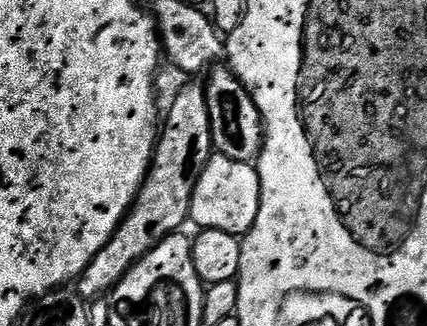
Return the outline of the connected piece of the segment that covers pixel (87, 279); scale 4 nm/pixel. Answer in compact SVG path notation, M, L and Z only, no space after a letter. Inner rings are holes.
M194 80L187 82L190 83L175 96L174 103L170 106L170 111L167 114L165 111L164 121L161 123L160 133L154 149L154 161L149 174L146 175L144 184L140 188L138 199L134 201L131 210L126 213L125 220L116 228L112 240L108 244L104 244L104 248L100 248L100 252L96 252L92 264L88 264L86 271L78 277L76 293L81 298L98 300L103 296L109 295L118 287L120 280L124 280L126 273L140 259L148 256L148 252L152 252L152 248L156 248L156 244L160 244L160 240L164 240L169 234L179 233L183 229L182 225L187 225L190 216L190 205L192 204L192 192L208 164L210 155L215 153L210 117L208 116L206 87L199 83L197 86L194 83L197 81Z

